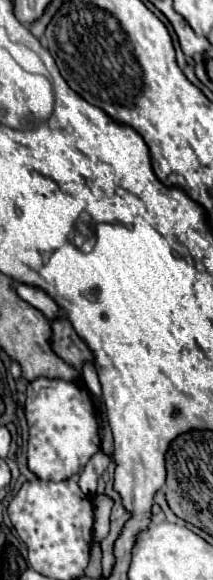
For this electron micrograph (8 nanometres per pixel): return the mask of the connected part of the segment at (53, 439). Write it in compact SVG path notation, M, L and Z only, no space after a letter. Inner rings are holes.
M45 377L31 381L24 412L29 426L27 465L39 479L63 481L77 475L101 447L97 409L87 391L69 381Z

